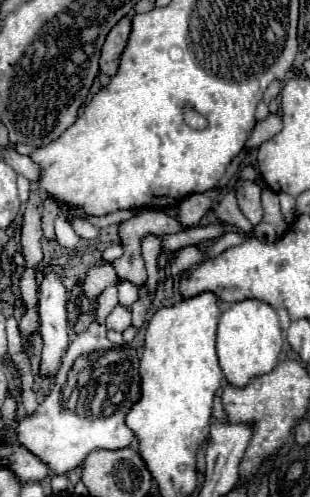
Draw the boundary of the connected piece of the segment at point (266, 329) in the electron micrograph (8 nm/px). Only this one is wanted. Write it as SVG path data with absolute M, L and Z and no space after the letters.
M242 300L232 304L220 316L216 340L218 362L226 380L236 388L244 388L252 378L272 372L272 368L278 364L282 342L278 316L270 304L262 300Z

